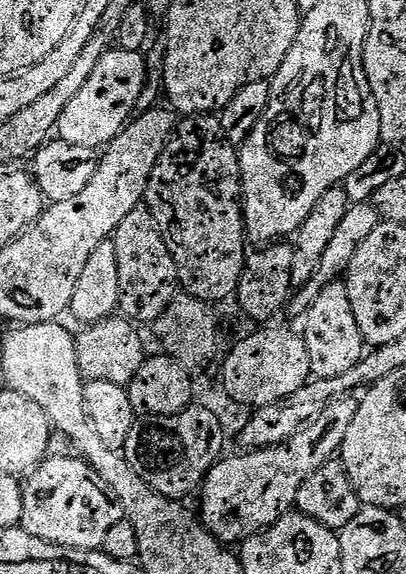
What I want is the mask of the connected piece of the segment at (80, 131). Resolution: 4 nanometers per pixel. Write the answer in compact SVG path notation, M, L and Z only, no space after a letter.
M121 47L109 50L100 59L98 66L94 66L94 74L86 78L86 86L82 86L82 90L74 94L70 106L62 110L58 125L59 139L74 146L100 150L115 136L119 136L133 119L137 111L136 103L139 102L140 95L144 92L144 83L148 80L148 64L142 57L140 52L127 52Z

